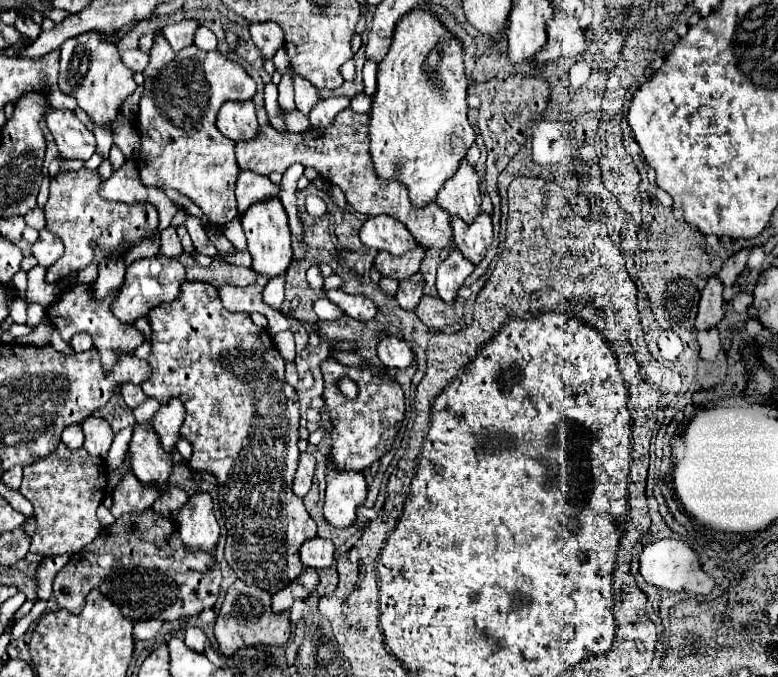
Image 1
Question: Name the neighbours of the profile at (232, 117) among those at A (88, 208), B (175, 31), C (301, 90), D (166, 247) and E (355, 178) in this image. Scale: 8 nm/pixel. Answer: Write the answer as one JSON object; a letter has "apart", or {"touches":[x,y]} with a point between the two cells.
{"A":"apart","B":"apart","C":"apart","D":"apart","E":{"touches":[250,138]}}

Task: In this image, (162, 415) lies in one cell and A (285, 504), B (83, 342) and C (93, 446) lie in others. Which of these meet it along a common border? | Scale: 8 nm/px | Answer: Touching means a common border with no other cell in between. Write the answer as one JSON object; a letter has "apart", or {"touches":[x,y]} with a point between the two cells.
{"A":{"touches":[183,408]},"B":"apart","C":"apart"}

